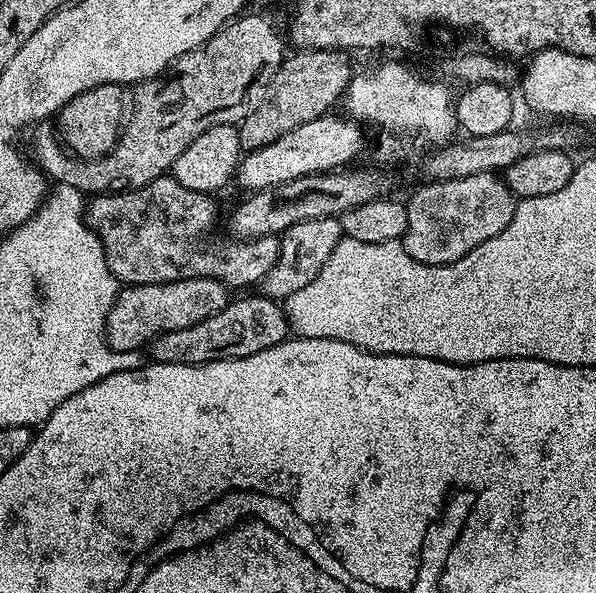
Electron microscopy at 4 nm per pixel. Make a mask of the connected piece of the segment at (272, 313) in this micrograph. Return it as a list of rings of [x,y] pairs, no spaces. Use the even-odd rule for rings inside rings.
[[[263,294],[244,296],[241,300],[233,299],[218,314],[210,314],[210,318],[202,318],[202,322],[194,322],[194,326],[186,326],[182,330],[170,330],[152,341],[151,359],[157,364],[209,364],[219,360],[246,358],[250,354],[258,354],[258,350],[270,350],[270,346],[278,346],[289,339],[290,329],[283,307]]]

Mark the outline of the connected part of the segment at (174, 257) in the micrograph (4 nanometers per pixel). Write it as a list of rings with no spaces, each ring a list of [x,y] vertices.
[[[165,174],[154,178],[141,188],[132,188],[129,192],[109,192],[96,194],[86,204],[88,227],[96,231],[96,237],[102,242],[102,250],[114,278],[124,286],[133,284],[165,284],[178,282],[186,278],[210,278],[223,280],[225,285],[252,284],[259,285],[274,262],[278,262],[280,253],[280,236],[267,236],[257,240],[237,240],[216,236],[213,240],[203,240],[203,236],[216,224],[216,204],[206,192],[186,190],[182,182],[172,175]]]

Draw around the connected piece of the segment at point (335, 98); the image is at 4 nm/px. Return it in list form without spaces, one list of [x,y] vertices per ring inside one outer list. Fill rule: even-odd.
[[[306,48],[293,51],[276,71],[271,82],[268,83],[268,89],[262,98],[262,102],[258,102],[258,106],[254,106],[252,113],[246,119],[240,121],[238,127],[241,149],[245,153],[253,152],[278,138],[282,138],[282,134],[294,130],[294,126],[302,126],[305,122],[314,122],[314,118],[329,115],[335,109],[332,108],[335,104],[337,107],[338,101],[343,97],[345,90],[348,89],[348,83],[354,75],[354,67],[352,68],[351,62],[348,61],[348,56],[347,51],[334,48],[327,48],[326,50]]]

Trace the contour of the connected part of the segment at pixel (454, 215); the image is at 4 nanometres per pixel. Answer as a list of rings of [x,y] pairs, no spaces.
[[[495,172],[470,174],[470,178],[433,180],[421,183],[421,188],[406,200],[408,221],[402,237],[406,254],[414,262],[442,266],[458,262],[486,238],[494,238],[506,230],[514,218],[518,197]]]

